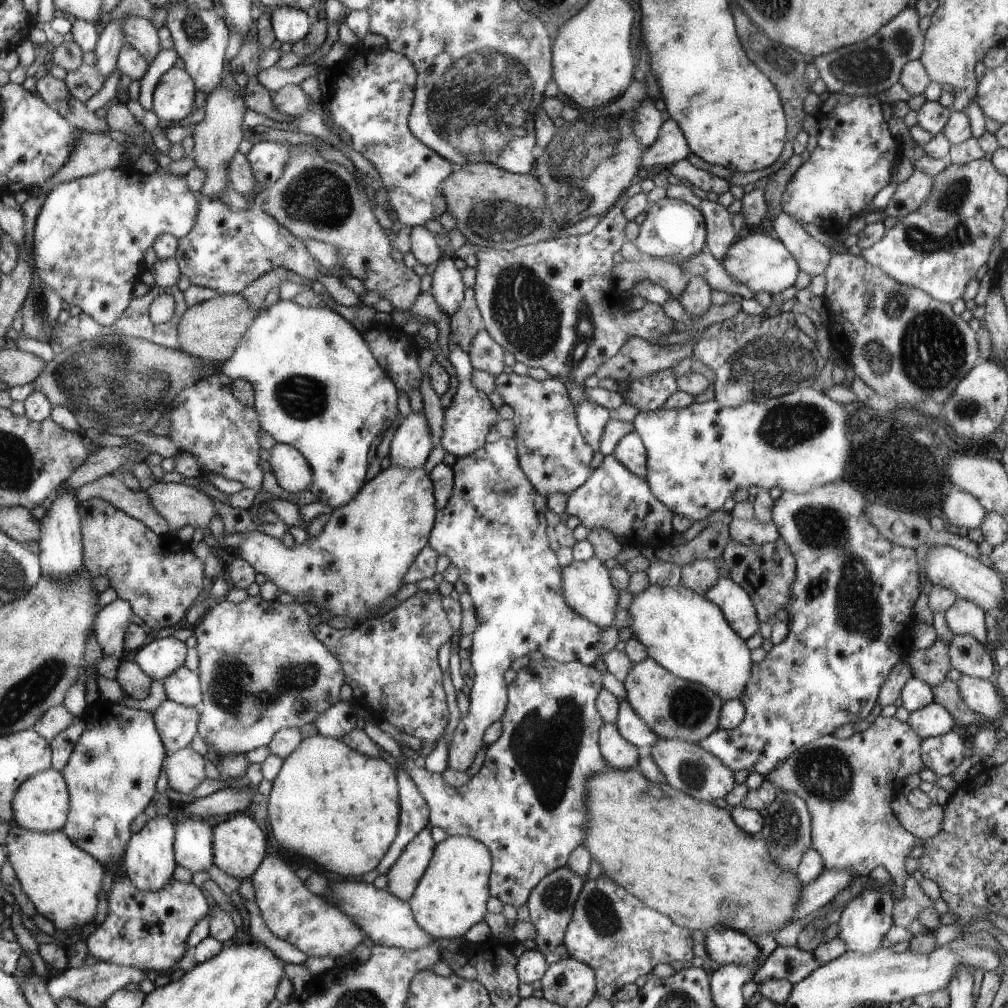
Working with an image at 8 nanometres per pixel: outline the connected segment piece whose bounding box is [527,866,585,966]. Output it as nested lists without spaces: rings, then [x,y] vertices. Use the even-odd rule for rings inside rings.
[[[561,867],[559,870],[546,876],[544,880],[531,892],[527,900],[530,919],[536,929],[534,942],[538,950],[550,966],[560,960],[569,958],[569,953],[563,944],[565,933],[572,921],[576,900],[581,894],[584,880],[578,877],[570,868]]]

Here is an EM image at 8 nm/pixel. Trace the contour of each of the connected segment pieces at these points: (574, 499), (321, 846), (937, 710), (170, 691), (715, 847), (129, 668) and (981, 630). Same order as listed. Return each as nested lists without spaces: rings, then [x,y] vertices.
[[[613,454],[606,455],[602,460],[602,464],[593,470],[584,485],[568,496],[566,512],[569,517],[576,516],[576,518],[580,519],[580,523],[589,531],[605,529],[615,535],[622,542],[622,545],[626,544],[640,549],[646,547],[656,549],[669,545],[674,535],[675,514],[654,496],[644,477],[636,476],[622,462],[618,461]]]
[[[320,734],[304,738],[283,760],[268,804],[278,843],[340,877],[360,878],[378,868],[395,843],[402,816],[394,768],[381,757],[367,756],[344,741]]]
[[[934,702],[910,713],[908,724],[924,740],[951,732],[956,722],[944,706]]]
[[[184,665],[162,682],[170,701],[186,707],[196,707],[203,702],[203,688],[199,674]]]
[[[606,764],[606,768],[591,776],[587,783],[587,838],[582,844],[595,860],[602,867],[602,874],[609,880],[615,881],[621,888],[639,898],[647,908],[654,909],[655,912],[663,916],[670,917],[676,925],[686,928],[690,932],[700,930],[708,931],[717,926],[732,927],[739,932],[746,933],[752,940],[756,939],[756,934],[768,934],[775,930],[777,926],[786,926],[792,922],[791,917],[795,913],[796,904],[799,903],[802,885],[798,885],[796,875],[778,867],[770,856],[770,846],[758,836],[751,836],[735,824],[730,812],[724,808],[718,808],[712,803],[695,800],[694,797],[687,796],[686,793],[676,791],[668,784],[652,783],[647,780],[638,770],[614,769]]]
[[[132,656],[120,662],[116,680],[132,699],[144,699],[151,692],[152,680],[138,667]]]
[[[957,599],[945,611],[947,626],[954,635],[969,635],[982,645],[988,644],[985,611],[965,599]]]

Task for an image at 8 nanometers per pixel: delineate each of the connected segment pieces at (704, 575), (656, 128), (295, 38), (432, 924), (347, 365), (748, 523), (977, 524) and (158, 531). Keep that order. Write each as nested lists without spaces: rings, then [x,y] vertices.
[[[699,559],[681,567],[681,585],[703,596],[717,584],[720,574],[716,562]]]
[[[647,98],[635,111],[635,136],[648,147],[652,147],[659,140],[664,125],[664,118],[655,105],[656,102]]]
[[[278,8],[271,16],[272,30],[281,43],[294,45],[308,35],[311,20],[306,11],[294,8]]]
[[[463,835],[449,836],[434,850],[433,860],[409,903],[415,920],[433,938],[461,939],[466,930],[485,918],[488,880],[491,880],[494,860],[482,841]]]
[[[281,299],[272,304],[270,307],[261,309],[259,316],[251,323],[243,341],[238,344],[235,349],[235,355],[226,360],[221,366],[221,372],[230,377],[232,381],[237,379],[246,380],[255,391],[254,409],[258,410],[260,425],[264,431],[274,438],[276,443],[285,443],[299,450],[310,465],[312,474],[312,483],[309,491],[316,496],[318,501],[338,509],[348,505],[361,492],[362,484],[366,483],[366,468],[368,468],[368,452],[372,442],[376,440],[378,434],[386,433],[386,428],[390,426],[390,422],[396,416],[396,400],[398,400],[397,386],[390,378],[390,374],[382,368],[378,362],[378,358],[374,356],[374,352],[367,344],[367,340],[362,332],[354,328],[346,318],[328,307],[300,307],[298,304],[290,301],[282,301]]]
[[[733,517],[729,523],[729,534],[745,544],[767,544],[779,540],[780,534],[772,520],[760,523],[755,517],[749,520]]]
[[[957,488],[952,489],[941,504],[943,519],[952,530],[981,528],[989,514],[976,496]]]
[[[105,475],[76,490],[80,503],[92,500],[92,498],[101,498],[112,504],[114,508],[118,508],[128,516],[142,522],[157,536],[169,533],[168,523],[160,514],[156,513],[156,509],[150,504],[148,493],[145,491],[134,493],[117,476]]]

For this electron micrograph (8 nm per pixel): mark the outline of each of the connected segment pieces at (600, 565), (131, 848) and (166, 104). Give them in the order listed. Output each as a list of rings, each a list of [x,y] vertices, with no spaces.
[[[596,556],[586,561],[574,561],[565,568],[565,596],[571,608],[588,621],[606,629],[615,624],[619,593],[612,585],[611,570]]]
[[[166,815],[148,818],[144,828],[132,834],[123,857],[123,870],[138,888],[145,891],[160,889],[173,878],[177,865],[174,862],[175,854],[172,854],[172,842],[175,842],[174,824]]]
[[[170,68],[154,90],[151,111],[164,122],[178,122],[191,114],[195,104],[197,86],[182,68]]]

